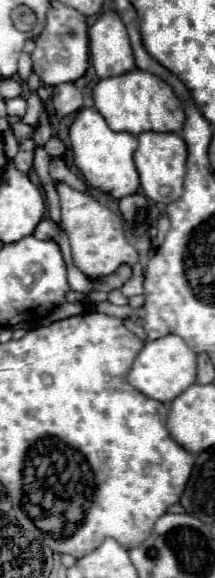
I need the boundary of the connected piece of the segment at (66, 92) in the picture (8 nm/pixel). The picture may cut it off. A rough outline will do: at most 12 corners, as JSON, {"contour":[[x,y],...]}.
{"contour":[[74,84],[54,88],[52,108],[66,118],[82,108],[82,94]]}

